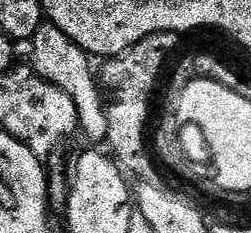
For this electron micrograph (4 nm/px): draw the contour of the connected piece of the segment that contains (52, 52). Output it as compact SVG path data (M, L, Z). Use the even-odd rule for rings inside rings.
M45 24L38 30L34 38L30 39L30 46L30 65L46 82L53 84L61 92L65 92L65 96L69 96L69 100L73 100L79 117L79 130L91 141L88 143L106 143L108 132L107 107L97 81L96 71L94 69L91 71L92 59L87 51L82 50L72 38L65 36L65 32L61 32L61 28L50 24Z

